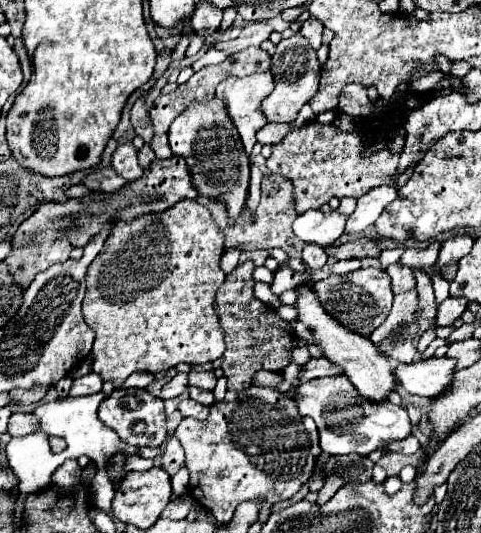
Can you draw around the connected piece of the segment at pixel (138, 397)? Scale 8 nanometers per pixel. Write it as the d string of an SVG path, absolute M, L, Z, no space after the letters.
M139 388L113 390L113 394L107 400L103 400L103 404L99 406L99 420L105 426L113 428L125 444L161 448L167 440L163 400L157 396L151 396L147 390L139 390Z

